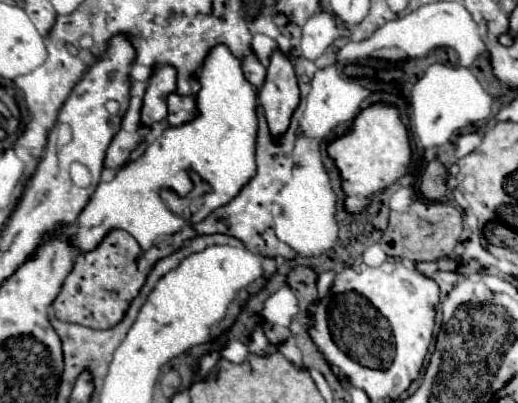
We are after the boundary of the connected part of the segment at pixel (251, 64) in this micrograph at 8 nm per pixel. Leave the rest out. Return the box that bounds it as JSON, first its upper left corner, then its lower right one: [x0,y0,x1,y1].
[243,54,265,88]

